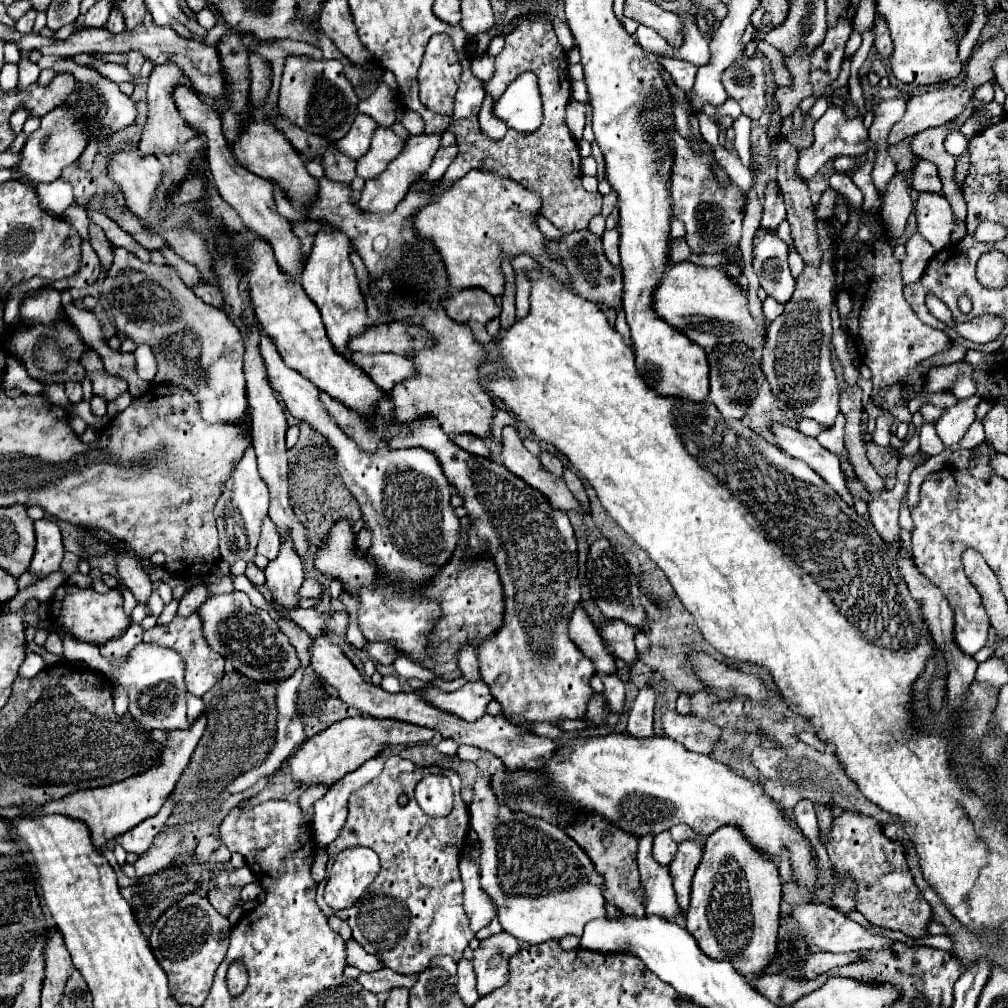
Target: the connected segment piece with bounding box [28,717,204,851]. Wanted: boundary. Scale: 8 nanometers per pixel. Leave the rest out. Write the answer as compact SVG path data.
M200 717L200 721L194 721L184 731L168 731L168 743L166 743L166 747L162 747L160 763L156 767L152 767L146 773L140 773L136 777L130 777L122 783L112 783L112 785L100 787L100 789L76 791L76 793L66 795L58 801L50 801L42 807L36 807L28 815L32 815L32 817L40 815L42 817L42 815L50 815L50 813L60 813L60 815L66 815L70 819L78 819L78 821L88 825L92 843L100 851L108 841L116 839L118 835L130 831L132 827L136 827L144 819L158 813L158 809L164 805L164 801L170 797L172 789L176 787L182 771L186 769L186 765L192 757L192 749L200 741L202 731L204 731L204 717Z

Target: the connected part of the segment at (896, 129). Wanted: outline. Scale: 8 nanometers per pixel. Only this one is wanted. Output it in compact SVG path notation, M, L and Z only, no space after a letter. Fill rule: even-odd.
M964 83L946 85L944 89L910 97L904 117L890 129L888 145L896 145L924 129L938 127L956 119L972 99L974 91L966 89Z

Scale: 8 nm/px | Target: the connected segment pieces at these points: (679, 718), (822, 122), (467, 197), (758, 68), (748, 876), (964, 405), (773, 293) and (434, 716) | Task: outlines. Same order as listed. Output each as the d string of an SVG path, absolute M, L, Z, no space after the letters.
M666 711L662 717L664 733L676 743L684 745L688 751L696 753L712 753L714 743L720 739L722 729L710 721L698 717L684 717L676 711Z
M838 105L828 107L828 111L816 121L814 125L814 143L808 149L800 151L800 159L798 159L798 173L800 177L804 177L804 181L810 181L810 177L814 177L814 173L830 159L838 157L838 155L848 155L848 157L858 157L864 155L868 149L872 149L872 143L868 139L868 129L862 125L862 117L846 117L844 109Z
M470 171L456 181L446 193L434 197L414 217L418 235L434 241L438 253L444 257L450 285L456 291L484 289L498 297L504 293L502 257L516 257L526 253L534 257L544 269L548 269L562 283L570 283L566 265L550 257L544 235L536 225L536 217L542 209L542 197L528 191L512 179L500 179L490 171Z
M748 57L740 65L732 65L724 71L724 87L730 97L738 101L742 113L752 121L758 119L766 107L766 73L760 57Z
M726 825L706 839L704 855L692 881L686 929L708 957L732 961L742 977L758 975L778 953L780 899L782 885L774 861L756 853L756 849L744 841L740 829Z
M974 393L972 397L960 399L956 405L944 409L942 417L936 421L936 431L946 448L960 443L968 427L976 421L976 407L980 405L980 401L982 397Z
M760 227L754 237L754 259L752 267L760 277L764 291L780 303L786 303L794 293L794 277L788 267L788 245L770 233L770 229Z
M320 635L320 637L314 639L312 665L316 665L316 671L320 671L320 675L324 677L324 681L328 681L328 685L338 689L340 699L346 701L348 705L356 707L360 713L372 715L372 717L378 717L378 719L398 719L398 721L404 721L404 723L434 729L442 737L454 739L458 745L474 745L482 751L494 753L496 757L502 759L506 769L534 769L534 771L540 771L542 761L550 759L556 753L556 749L560 749L560 745L556 741L548 739L548 737L540 737L540 735L534 735L534 733L522 733L520 727L512 725L502 715L488 715L486 713L478 721L468 723L468 721L464 721L464 719L460 719L452 713L446 713L446 711L440 711L440 709L432 707L418 693L386 693L384 689L380 689L372 683L366 683L360 677L358 669L348 661L348 657L342 653L342 649L330 641L328 635Z

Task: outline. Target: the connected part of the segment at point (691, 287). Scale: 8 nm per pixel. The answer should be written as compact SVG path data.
M682 261L676 265L670 265L662 277L662 283L656 287L654 295L654 309L656 313L680 329L686 337L690 337L694 343L698 343L704 349L714 349L718 345L746 345L748 349L762 349L766 345L766 325L760 325L754 321L748 309L748 289L742 289L736 285L726 273L722 273L716 267L700 267L690 261Z

